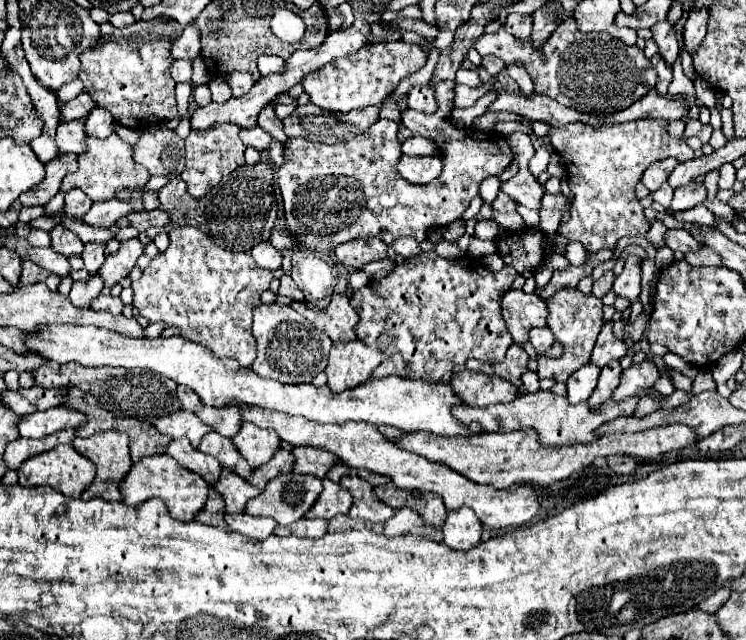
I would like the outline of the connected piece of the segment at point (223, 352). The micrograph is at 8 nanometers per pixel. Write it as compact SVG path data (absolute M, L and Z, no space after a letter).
M188 225L176 227L168 237L170 242L166 251L158 253L150 261L150 267L144 269L138 281L132 281L134 307L150 323L164 323L168 327L176 327L180 331L180 337L206 345L216 357L232 357L242 367L250 367L256 357L256 341L250 331L252 307L260 303L262 291L270 287L272 273L268 269L256 267L250 253L236 253L218 247L198 228Z

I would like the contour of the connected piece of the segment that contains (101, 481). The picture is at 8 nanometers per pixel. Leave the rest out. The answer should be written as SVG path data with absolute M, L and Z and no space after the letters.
M104 431L88 439L74 439L74 449L96 465L96 477L82 493L84 499L102 497L106 501L122 501L118 483L132 467L128 435L120 431Z

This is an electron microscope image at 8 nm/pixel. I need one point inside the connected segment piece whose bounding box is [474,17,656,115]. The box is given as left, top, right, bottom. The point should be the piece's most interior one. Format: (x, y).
(591, 72)

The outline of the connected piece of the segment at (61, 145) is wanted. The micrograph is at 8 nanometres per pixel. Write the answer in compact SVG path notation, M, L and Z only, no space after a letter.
M62 121L56 131L56 145L60 153L76 153L84 151L84 121Z

